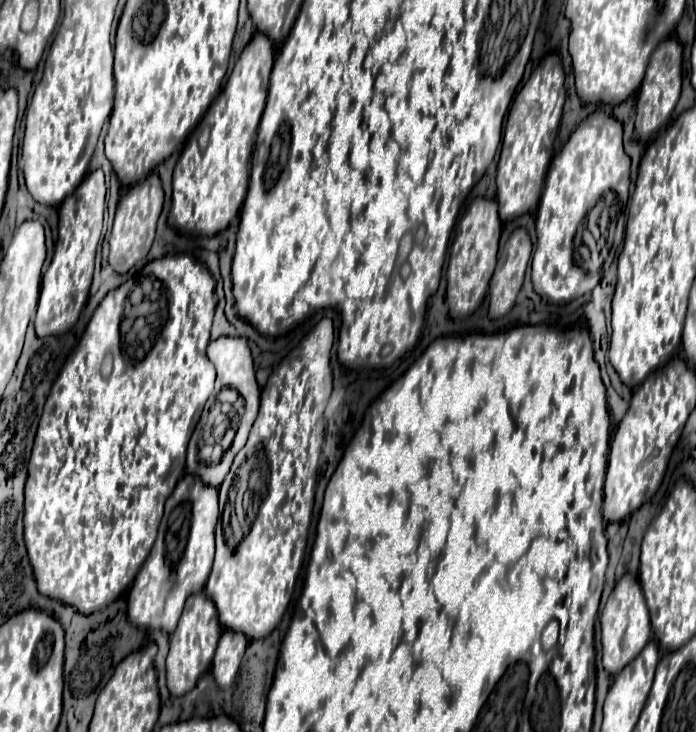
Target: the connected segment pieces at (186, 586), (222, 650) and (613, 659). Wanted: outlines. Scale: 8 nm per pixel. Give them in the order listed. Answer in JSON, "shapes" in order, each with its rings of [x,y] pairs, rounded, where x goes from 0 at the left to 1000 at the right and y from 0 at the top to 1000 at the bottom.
{"shapes":[[[[264,648],[239,683],[227,735],[184,811],[184,844],[190,842],[190,852],[247,866],[261,839],[264,820],[293,806],[293,795],[305,779],[310,713],[313,669],[293,661],[282,648]]],[[[336,861],[319,863],[307,893],[307,904],[305,904],[305,921],[310,926],[310,934],[319,943],[336,932],[353,883],[356,883],[356,872],[351,866]]],[[[899,781],[885,795],[885,801],[865,833],[862,852],[865,852],[868,915],[874,921],[888,921],[902,904],[908,904],[908,899],[914,899],[914,893],[920,893],[920,888],[928,883],[928,877],[934,872],[934,842],[931,842],[925,811],[922,811],[922,801],[914,792],[914,787],[908,787],[905,781]]]]}

